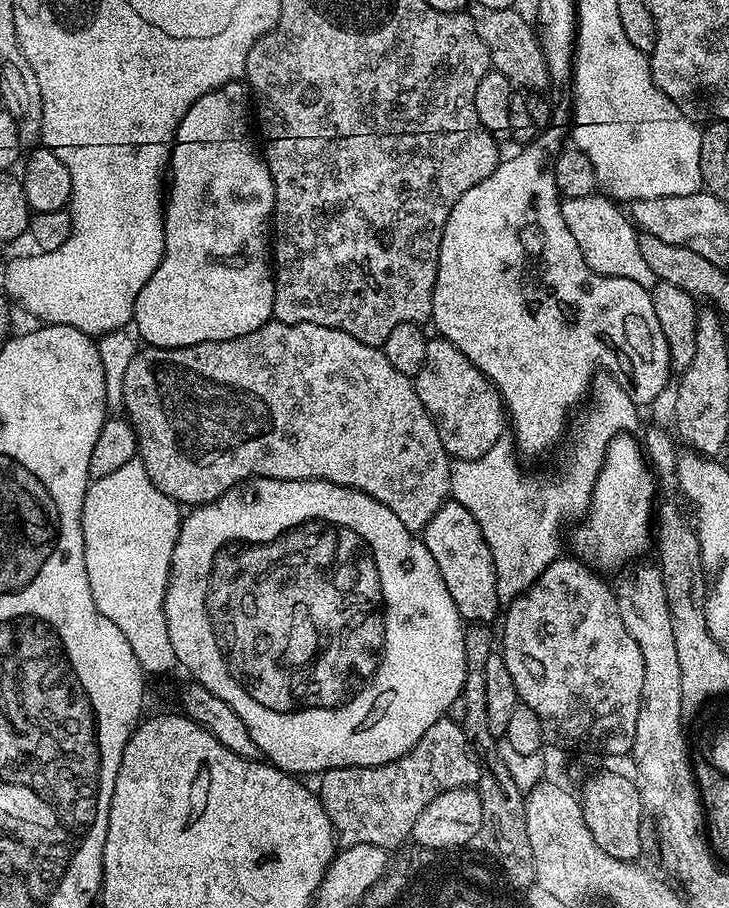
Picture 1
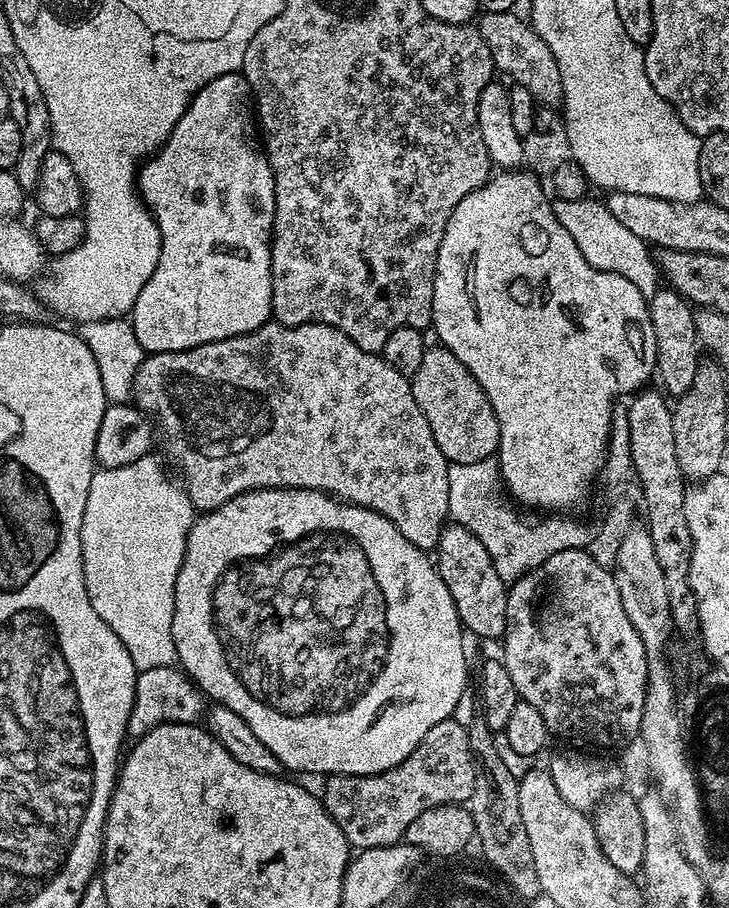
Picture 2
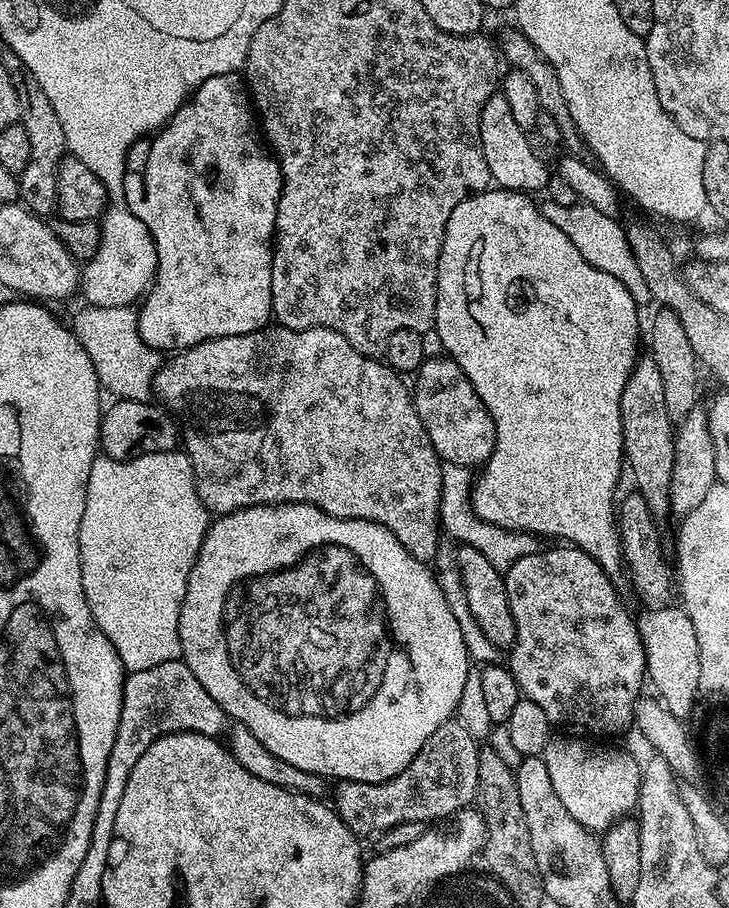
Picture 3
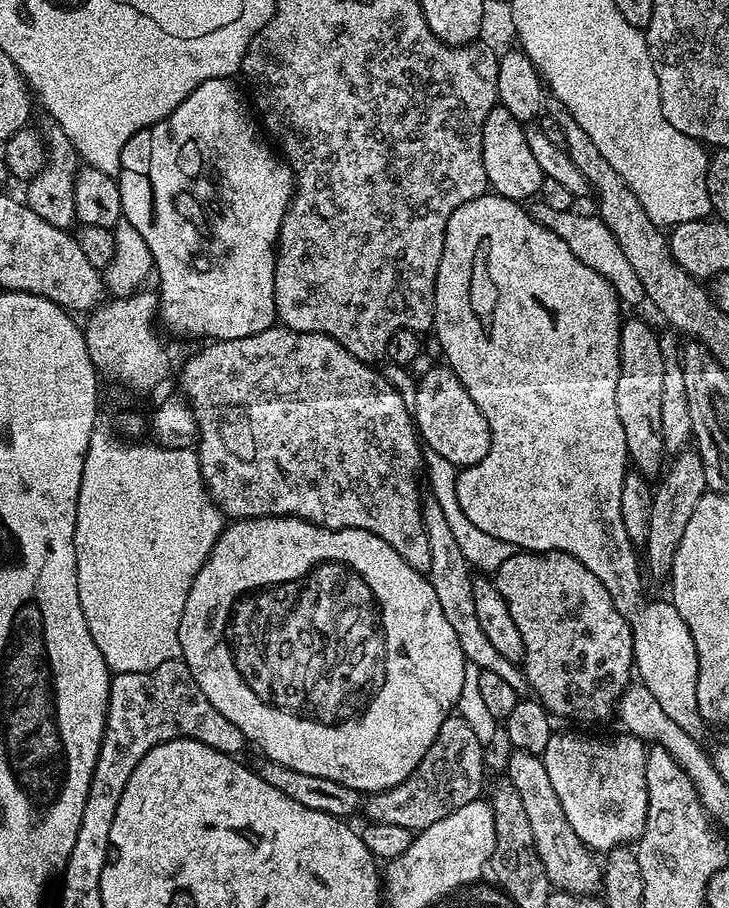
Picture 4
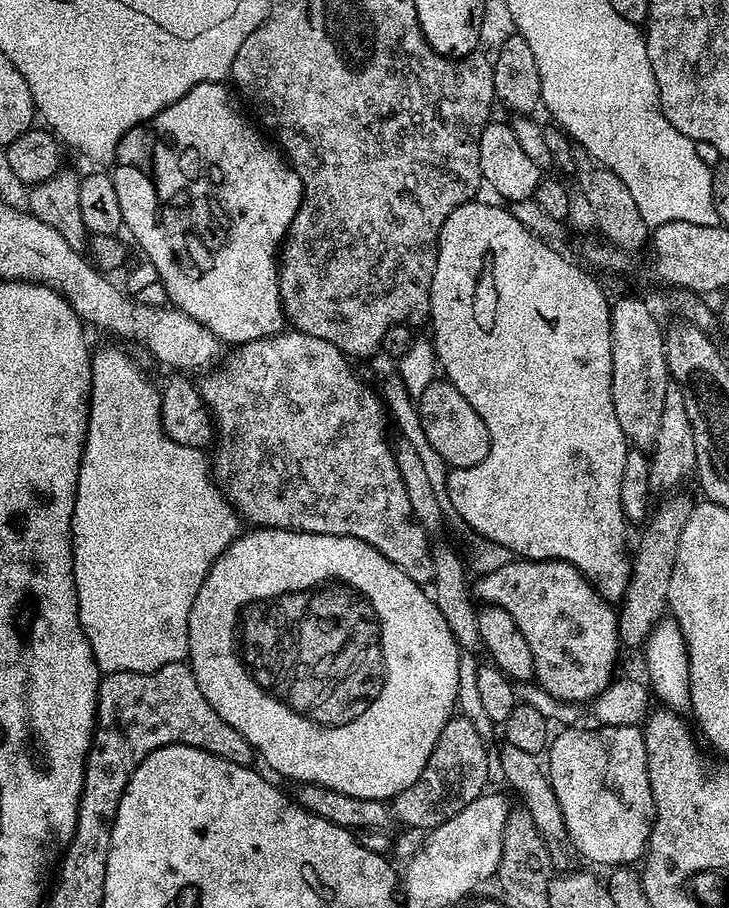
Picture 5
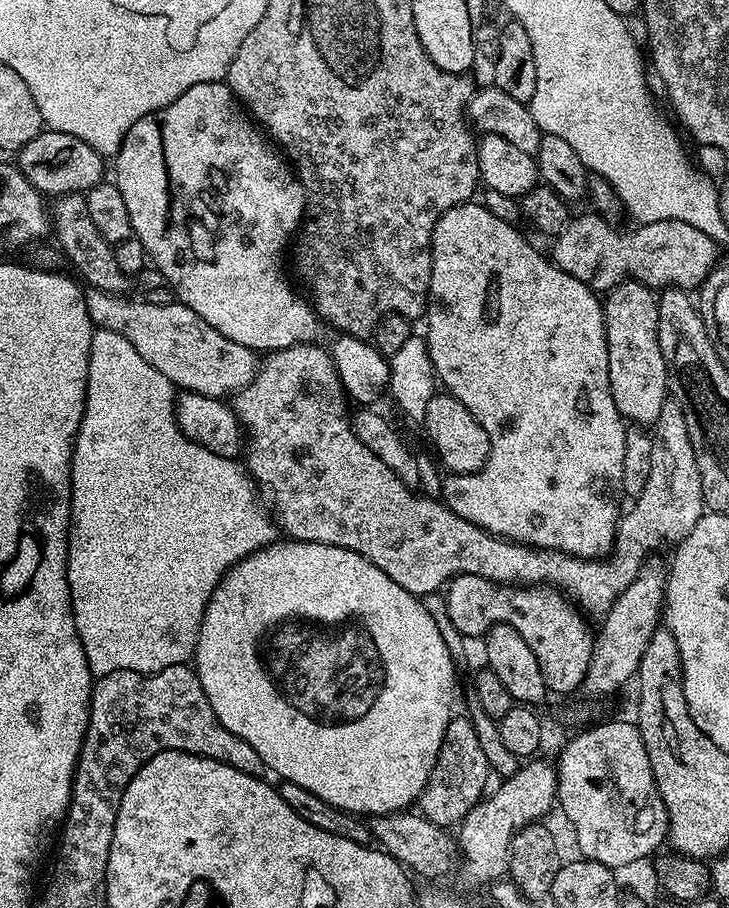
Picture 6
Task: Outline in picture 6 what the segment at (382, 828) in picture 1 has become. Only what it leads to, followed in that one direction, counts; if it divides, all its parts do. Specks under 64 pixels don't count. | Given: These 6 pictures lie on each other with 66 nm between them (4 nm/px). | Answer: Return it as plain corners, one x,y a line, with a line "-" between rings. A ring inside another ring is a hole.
464,714
453,715
452,720
446,726
446,734
436,759
436,765
432,767
430,778
420,795
419,815
445,830
451,829
451,824
459,825
464,815
475,804
479,804
485,795
488,770
486,754
482,751
482,745
478,743
478,734
474,734
471,720

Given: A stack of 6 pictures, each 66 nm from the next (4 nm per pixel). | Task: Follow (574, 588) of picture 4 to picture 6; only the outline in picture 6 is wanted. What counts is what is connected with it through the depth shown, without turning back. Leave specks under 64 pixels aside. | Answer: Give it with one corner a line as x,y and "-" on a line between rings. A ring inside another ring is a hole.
462,574
449,579
443,597
451,622
461,630
476,628
479,624
484,630
494,624
514,626
526,646
534,650
549,693
572,692
581,687
590,665
594,632
584,621
585,613
563,592
551,586
499,584
474,574

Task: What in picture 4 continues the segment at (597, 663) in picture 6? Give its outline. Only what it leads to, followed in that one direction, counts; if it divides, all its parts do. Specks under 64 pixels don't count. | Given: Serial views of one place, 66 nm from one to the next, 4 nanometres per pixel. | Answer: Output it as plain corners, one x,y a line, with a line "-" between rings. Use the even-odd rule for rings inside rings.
685,450
675,457
676,460
667,465
665,474
661,477
661,484
653,493
650,530
644,541
643,557
644,568
656,578
664,579
671,573
674,554
678,548
678,543
682,540
683,531
690,522
690,517
694,514
694,509
698,502
708,490
705,482
705,470
702,466
702,458
695,450

